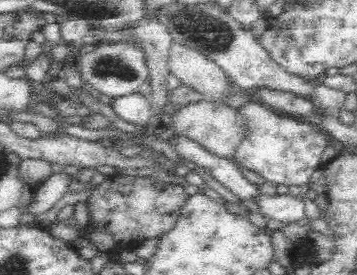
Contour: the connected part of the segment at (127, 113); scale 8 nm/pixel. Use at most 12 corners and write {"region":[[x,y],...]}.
{"region":[[111,96],[111,108],[124,122],[151,123],[149,96]]}

